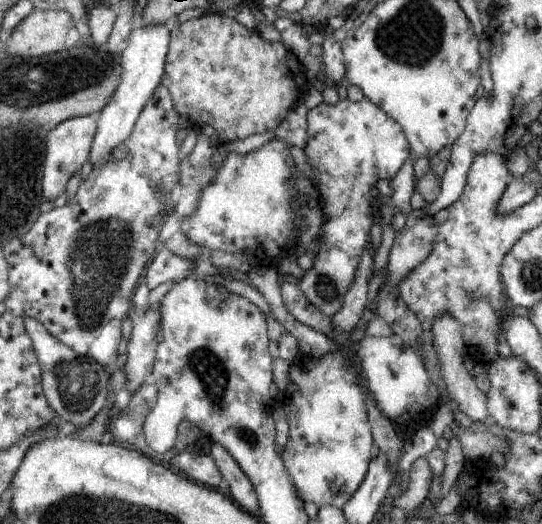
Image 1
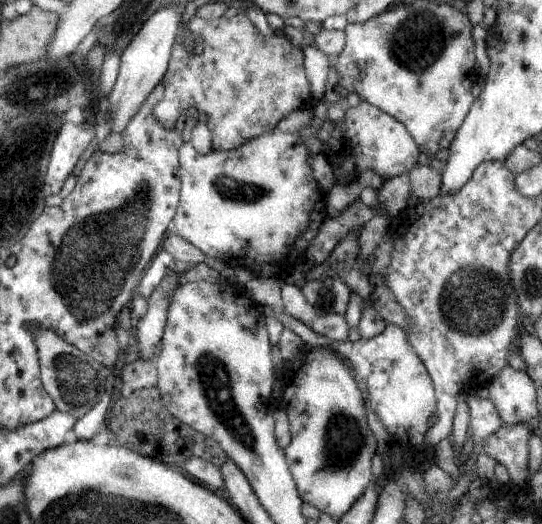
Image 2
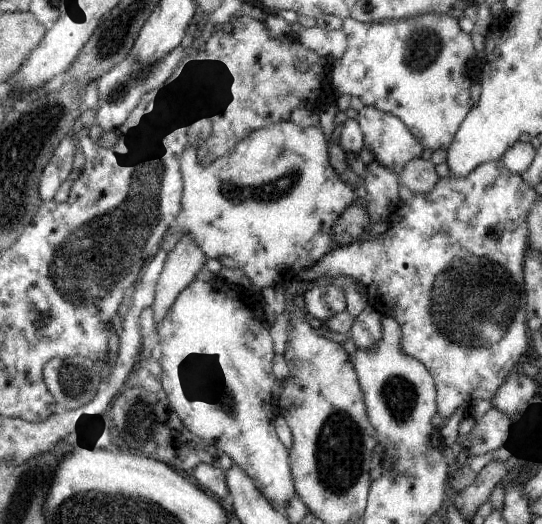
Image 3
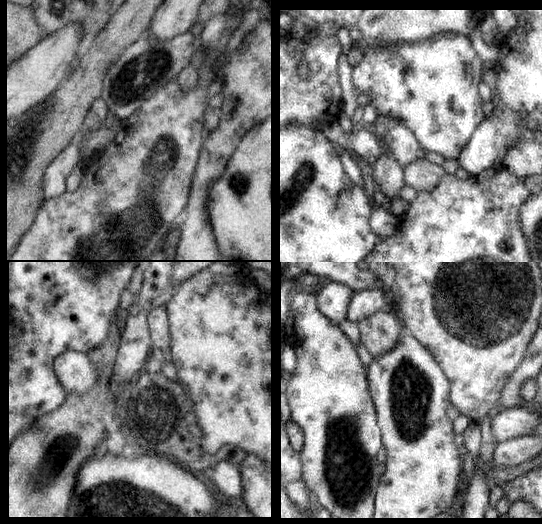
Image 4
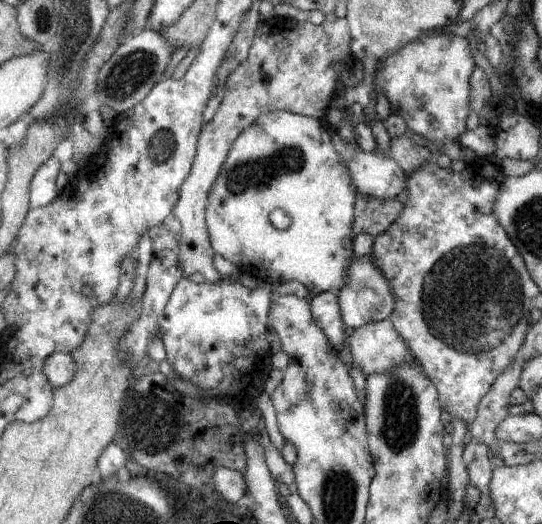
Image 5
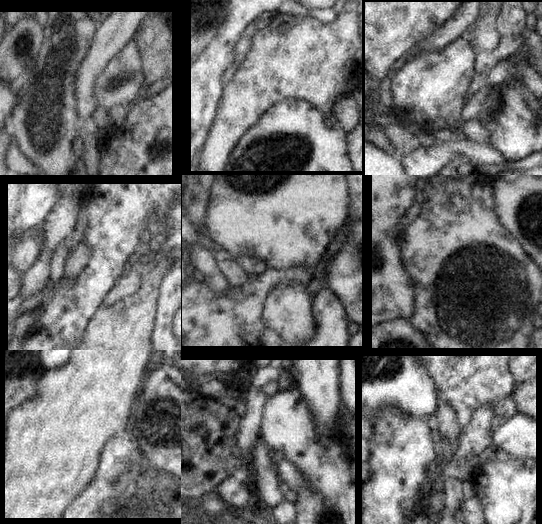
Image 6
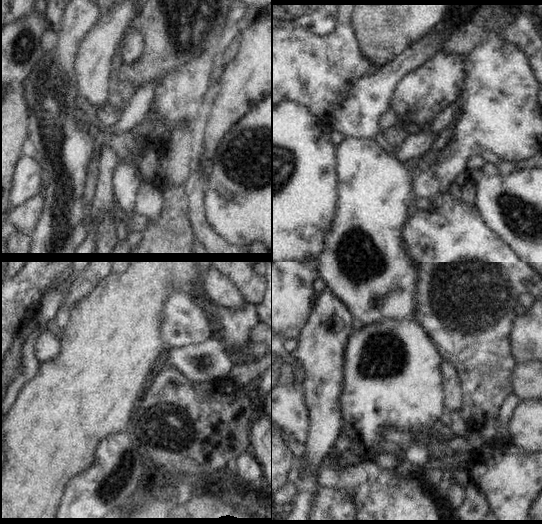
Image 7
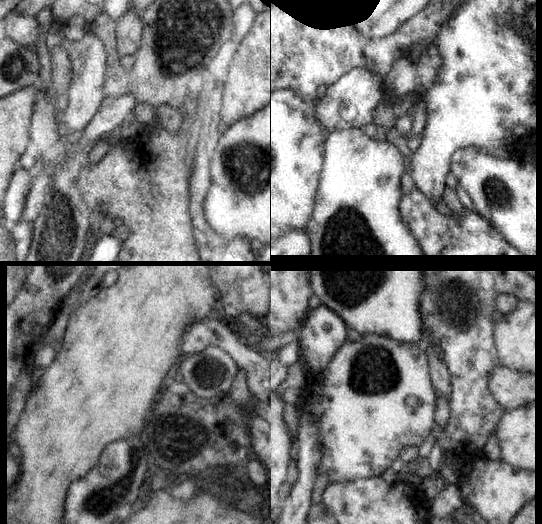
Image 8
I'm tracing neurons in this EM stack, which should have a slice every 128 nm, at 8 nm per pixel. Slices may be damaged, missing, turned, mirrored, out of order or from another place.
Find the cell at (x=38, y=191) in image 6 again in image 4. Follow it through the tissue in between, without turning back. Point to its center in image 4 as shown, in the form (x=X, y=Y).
(x=54, y=178)

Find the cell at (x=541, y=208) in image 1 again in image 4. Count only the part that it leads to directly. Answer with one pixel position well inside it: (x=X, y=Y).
(x=463, y=273)

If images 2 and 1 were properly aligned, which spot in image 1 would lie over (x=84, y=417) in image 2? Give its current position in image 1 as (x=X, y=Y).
(x=84, y=417)

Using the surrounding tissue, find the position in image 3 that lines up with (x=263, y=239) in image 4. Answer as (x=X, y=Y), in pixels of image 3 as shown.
(x=256, y=242)

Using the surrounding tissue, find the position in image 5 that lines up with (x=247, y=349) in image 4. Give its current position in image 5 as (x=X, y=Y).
(x=239, y=356)

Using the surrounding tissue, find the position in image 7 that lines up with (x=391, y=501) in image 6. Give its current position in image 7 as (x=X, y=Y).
(x=398, y=491)

